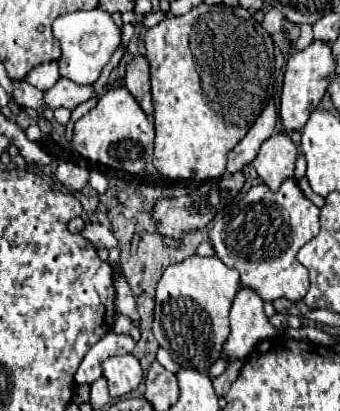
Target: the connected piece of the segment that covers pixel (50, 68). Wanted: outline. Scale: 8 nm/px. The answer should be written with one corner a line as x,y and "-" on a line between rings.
56,61
38,65
26,75
26,81
30,85
34,85
36,89
40,89
40,91
48,91
52,85
56,85
58,79
60,79
60,71
58,71
58,63

